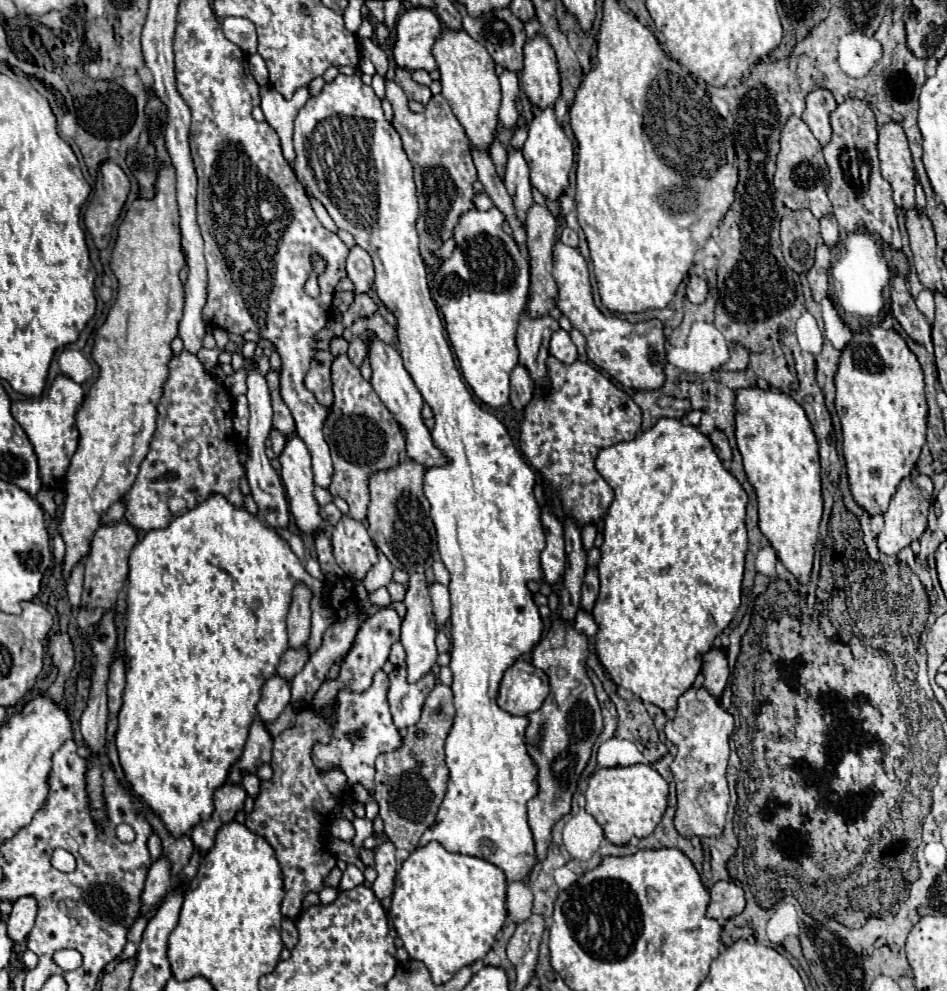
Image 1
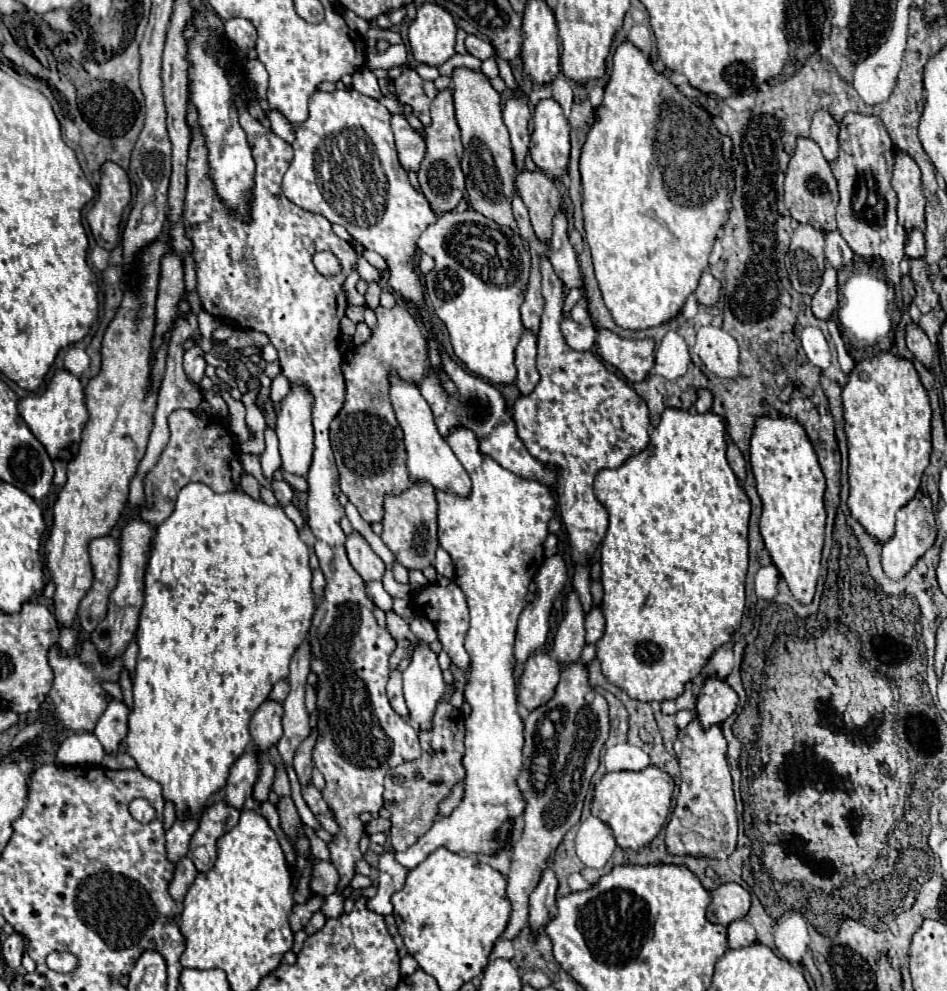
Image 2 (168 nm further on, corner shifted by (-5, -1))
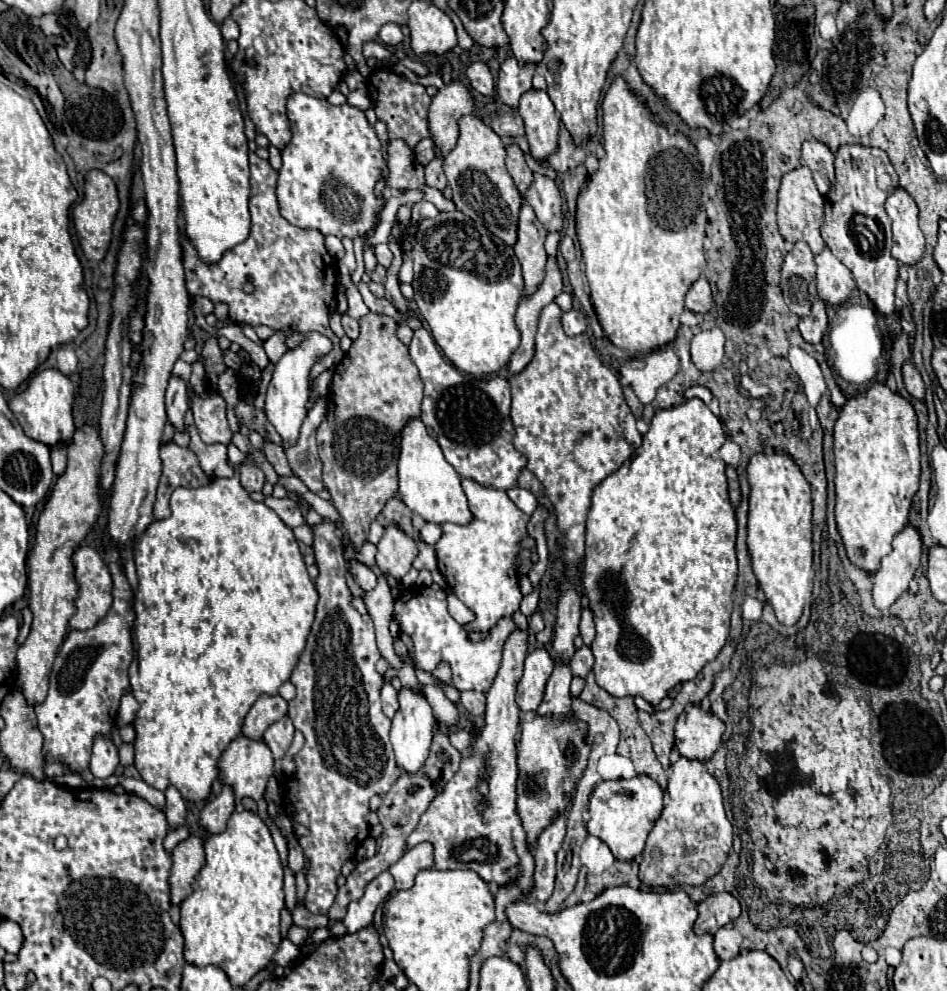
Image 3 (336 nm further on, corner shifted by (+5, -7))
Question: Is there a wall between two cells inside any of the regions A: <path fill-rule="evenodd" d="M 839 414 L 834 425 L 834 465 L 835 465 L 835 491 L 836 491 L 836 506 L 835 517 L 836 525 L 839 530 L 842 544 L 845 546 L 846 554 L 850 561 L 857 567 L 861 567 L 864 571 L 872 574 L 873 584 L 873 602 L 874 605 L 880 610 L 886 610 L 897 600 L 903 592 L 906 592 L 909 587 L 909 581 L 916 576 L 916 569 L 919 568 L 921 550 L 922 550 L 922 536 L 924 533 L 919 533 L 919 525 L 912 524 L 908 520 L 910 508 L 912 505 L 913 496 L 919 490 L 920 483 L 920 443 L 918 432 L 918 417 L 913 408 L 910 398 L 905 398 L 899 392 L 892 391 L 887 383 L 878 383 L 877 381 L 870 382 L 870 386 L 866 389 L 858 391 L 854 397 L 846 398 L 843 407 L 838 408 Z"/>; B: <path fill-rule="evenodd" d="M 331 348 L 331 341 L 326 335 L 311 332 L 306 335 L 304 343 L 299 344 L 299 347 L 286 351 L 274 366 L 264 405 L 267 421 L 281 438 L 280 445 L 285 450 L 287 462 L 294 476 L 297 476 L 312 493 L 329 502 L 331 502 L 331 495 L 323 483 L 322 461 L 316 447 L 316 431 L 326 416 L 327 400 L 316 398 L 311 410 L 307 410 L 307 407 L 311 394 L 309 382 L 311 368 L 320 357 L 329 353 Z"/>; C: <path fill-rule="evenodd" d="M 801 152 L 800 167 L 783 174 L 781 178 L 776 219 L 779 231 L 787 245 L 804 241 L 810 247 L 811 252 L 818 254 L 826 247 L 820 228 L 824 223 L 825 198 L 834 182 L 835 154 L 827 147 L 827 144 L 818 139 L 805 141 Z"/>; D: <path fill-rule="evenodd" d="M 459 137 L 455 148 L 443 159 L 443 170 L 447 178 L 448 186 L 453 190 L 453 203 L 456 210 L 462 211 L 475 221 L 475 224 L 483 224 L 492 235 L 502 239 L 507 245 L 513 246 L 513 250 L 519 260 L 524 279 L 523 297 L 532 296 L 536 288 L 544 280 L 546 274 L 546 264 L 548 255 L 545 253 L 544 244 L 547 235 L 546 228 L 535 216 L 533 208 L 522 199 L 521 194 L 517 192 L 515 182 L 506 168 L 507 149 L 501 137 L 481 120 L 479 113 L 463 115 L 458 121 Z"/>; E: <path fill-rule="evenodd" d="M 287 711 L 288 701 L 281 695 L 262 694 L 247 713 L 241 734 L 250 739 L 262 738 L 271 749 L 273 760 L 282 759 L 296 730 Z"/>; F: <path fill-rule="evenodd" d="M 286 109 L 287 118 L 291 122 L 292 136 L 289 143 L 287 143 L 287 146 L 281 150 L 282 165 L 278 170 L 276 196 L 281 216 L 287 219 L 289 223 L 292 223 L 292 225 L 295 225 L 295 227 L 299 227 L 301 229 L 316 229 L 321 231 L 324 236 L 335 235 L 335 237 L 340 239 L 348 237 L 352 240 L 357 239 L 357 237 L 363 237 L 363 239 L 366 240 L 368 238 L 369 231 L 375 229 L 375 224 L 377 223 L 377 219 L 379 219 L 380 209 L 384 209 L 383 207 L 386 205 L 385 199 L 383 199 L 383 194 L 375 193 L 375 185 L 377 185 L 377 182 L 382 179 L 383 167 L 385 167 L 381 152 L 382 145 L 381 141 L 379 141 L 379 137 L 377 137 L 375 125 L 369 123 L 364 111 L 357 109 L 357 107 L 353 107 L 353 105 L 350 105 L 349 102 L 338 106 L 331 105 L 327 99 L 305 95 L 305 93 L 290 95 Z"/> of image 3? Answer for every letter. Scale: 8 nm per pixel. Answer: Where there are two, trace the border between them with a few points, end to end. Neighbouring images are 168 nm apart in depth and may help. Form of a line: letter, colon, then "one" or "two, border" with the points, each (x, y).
A: two, border (908, 521), (892, 538), (891, 549), (879, 562), (873, 574)
B: two, border (308, 410), (302, 420), (295, 444), (285, 451)
C: two, border (801, 164), (804, 164), (811, 171), (816, 188), (825, 196)
D: two, border (524, 202), (518, 211), (516, 240), (513, 246)
E: two, border (286, 714), (275, 720), (264, 731), (262, 737)
F: one

